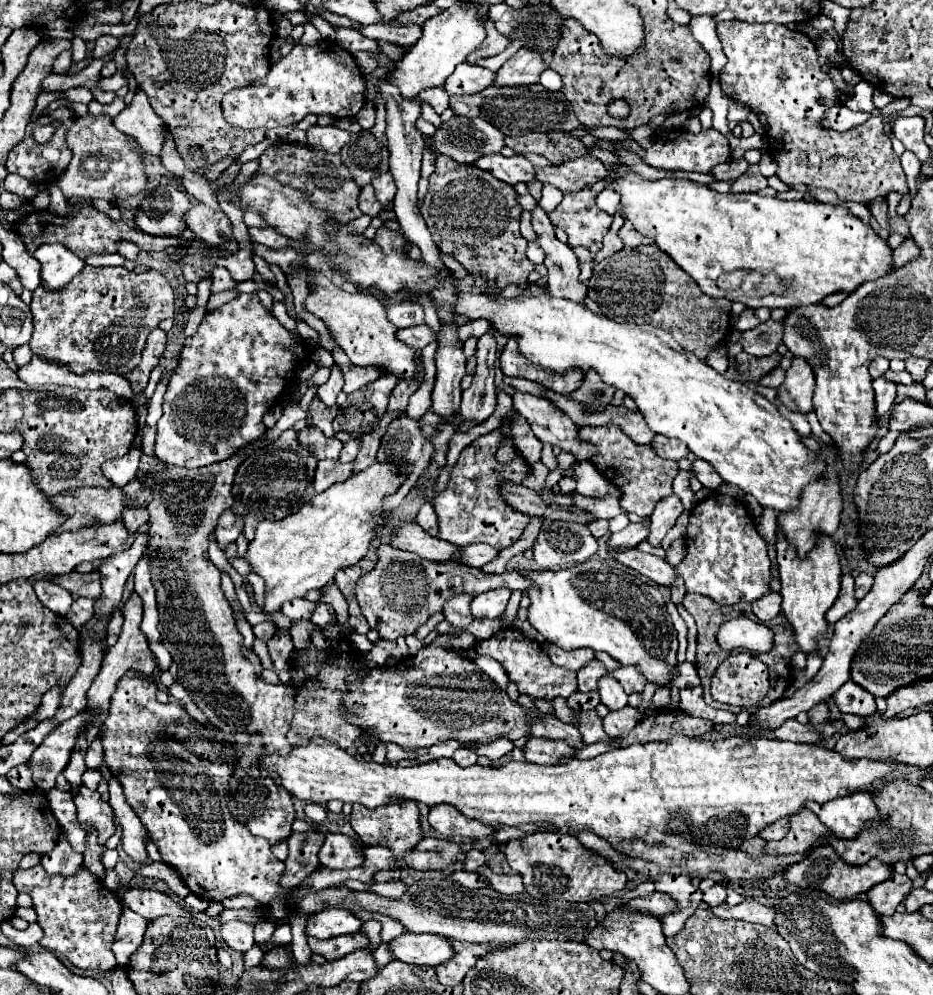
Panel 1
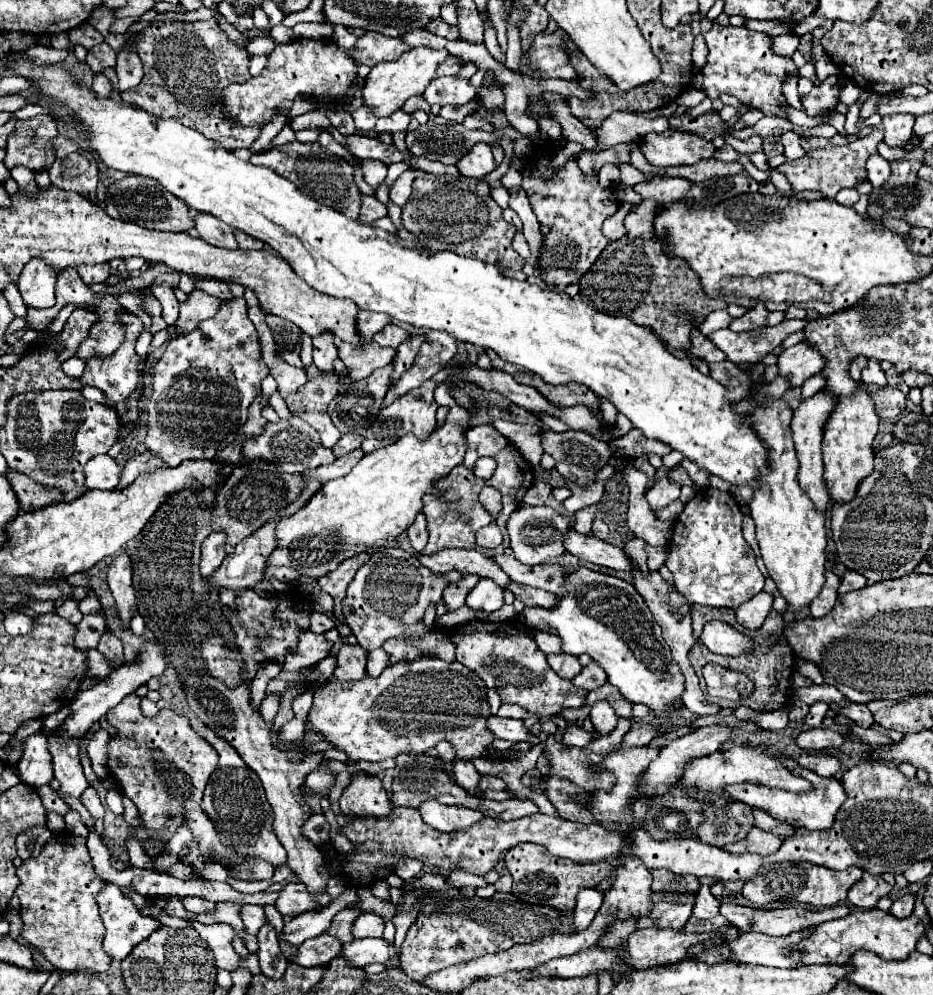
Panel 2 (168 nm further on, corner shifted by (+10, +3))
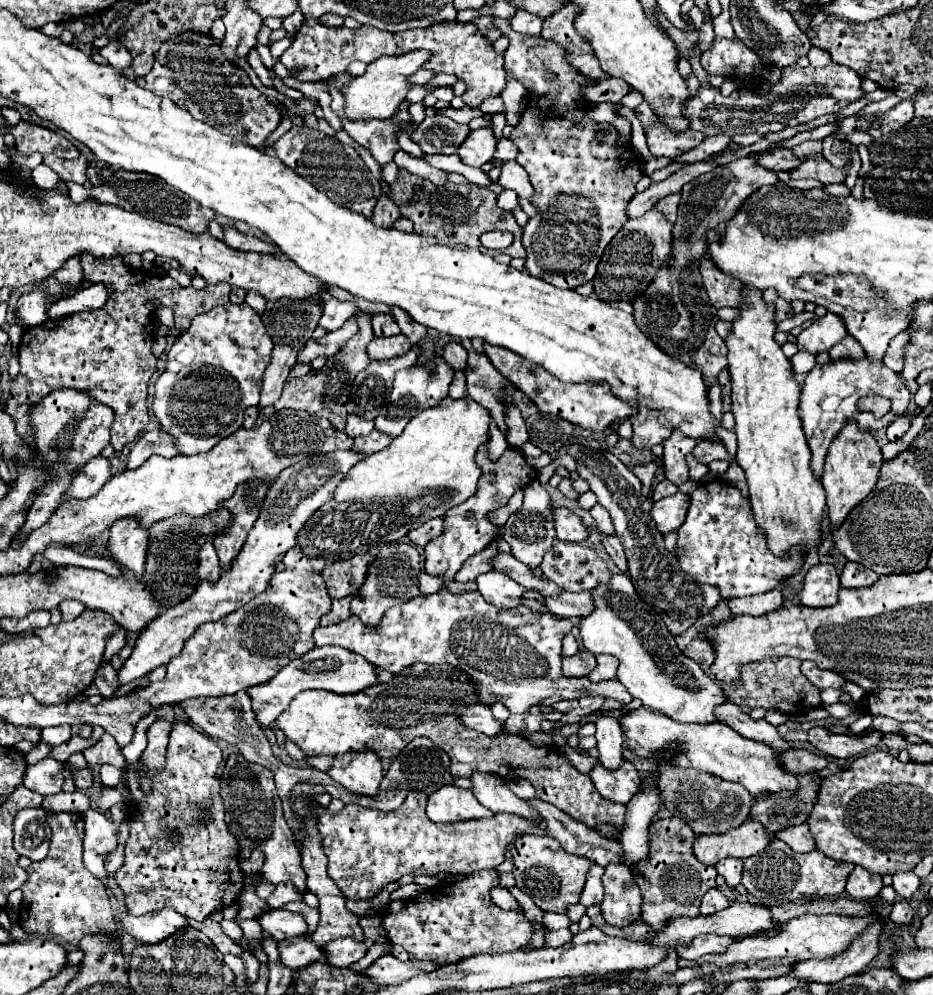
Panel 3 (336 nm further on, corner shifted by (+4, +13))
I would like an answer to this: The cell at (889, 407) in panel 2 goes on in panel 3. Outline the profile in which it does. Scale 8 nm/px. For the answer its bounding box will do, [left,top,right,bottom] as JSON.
[800,356,910,478]

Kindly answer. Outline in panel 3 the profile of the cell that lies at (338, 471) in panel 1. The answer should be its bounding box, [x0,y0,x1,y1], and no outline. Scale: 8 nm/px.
[352,430,392,454]

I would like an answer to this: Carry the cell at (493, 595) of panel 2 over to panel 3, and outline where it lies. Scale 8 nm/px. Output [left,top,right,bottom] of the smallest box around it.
[476,570,524,608]

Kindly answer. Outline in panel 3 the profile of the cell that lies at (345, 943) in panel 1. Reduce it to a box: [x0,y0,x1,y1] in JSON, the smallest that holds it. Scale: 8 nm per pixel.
[278,938,322,970]

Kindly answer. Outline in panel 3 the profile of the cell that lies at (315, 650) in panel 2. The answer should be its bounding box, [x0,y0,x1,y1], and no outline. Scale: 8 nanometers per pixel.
[314,590,632,714]

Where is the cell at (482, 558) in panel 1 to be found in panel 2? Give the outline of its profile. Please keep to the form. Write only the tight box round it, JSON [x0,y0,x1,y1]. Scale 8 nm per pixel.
[492,554,566,594]

